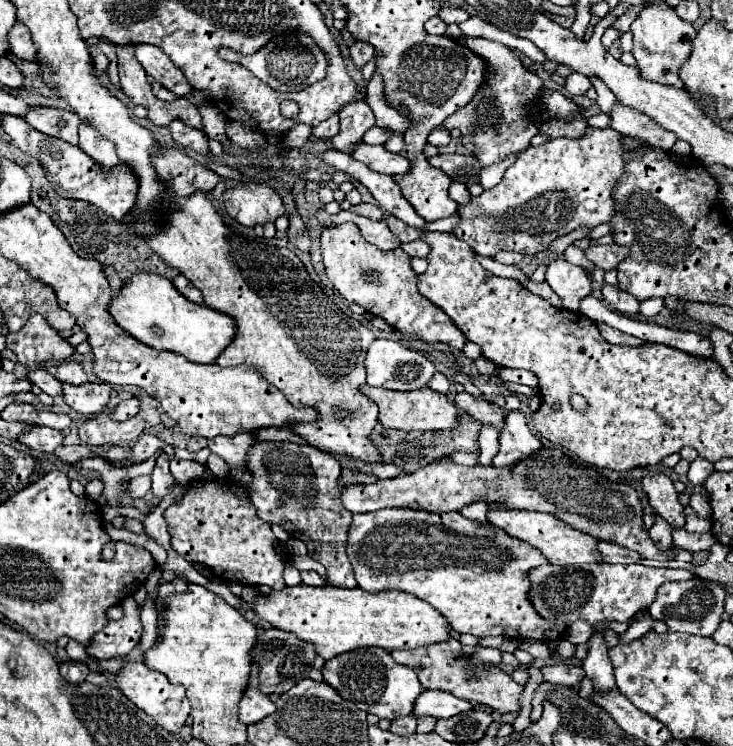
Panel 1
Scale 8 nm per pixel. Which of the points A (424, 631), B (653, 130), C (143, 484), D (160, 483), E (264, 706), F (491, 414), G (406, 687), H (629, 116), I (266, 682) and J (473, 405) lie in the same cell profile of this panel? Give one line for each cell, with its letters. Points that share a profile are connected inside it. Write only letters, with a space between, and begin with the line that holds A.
A
B H
C
D
E
F J
G
I

